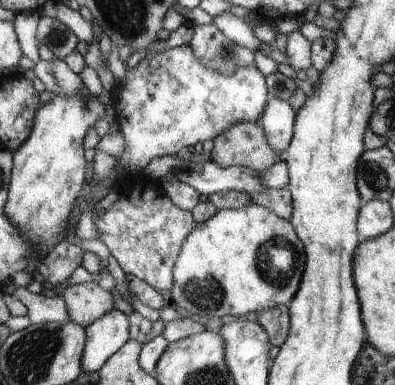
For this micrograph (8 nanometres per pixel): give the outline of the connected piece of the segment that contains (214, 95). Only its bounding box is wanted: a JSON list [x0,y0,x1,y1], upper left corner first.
[110,45,271,176]

